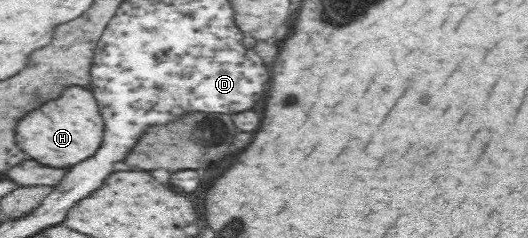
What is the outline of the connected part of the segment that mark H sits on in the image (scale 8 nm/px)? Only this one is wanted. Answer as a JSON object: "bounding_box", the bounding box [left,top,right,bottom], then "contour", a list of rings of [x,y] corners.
{"bounding_box":[17,88,101,168],"contour":[[[71,88],[61,104],[51,104],[37,112],[35,118],[21,120],[17,126],[17,142],[27,156],[51,168],[71,168],[87,160],[101,144],[101,120],[97,116],[97,104],[93,104],[93,94],[85,88]]]}

